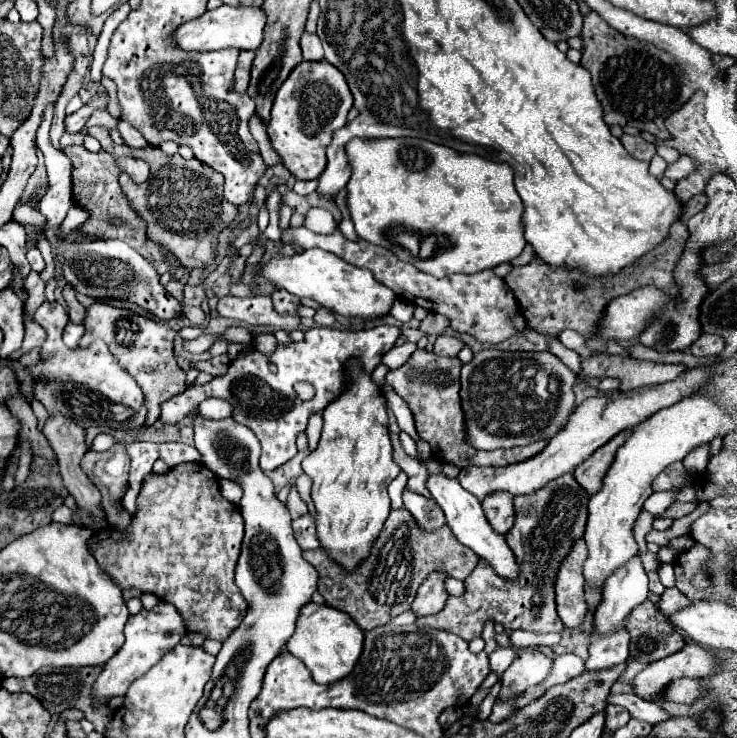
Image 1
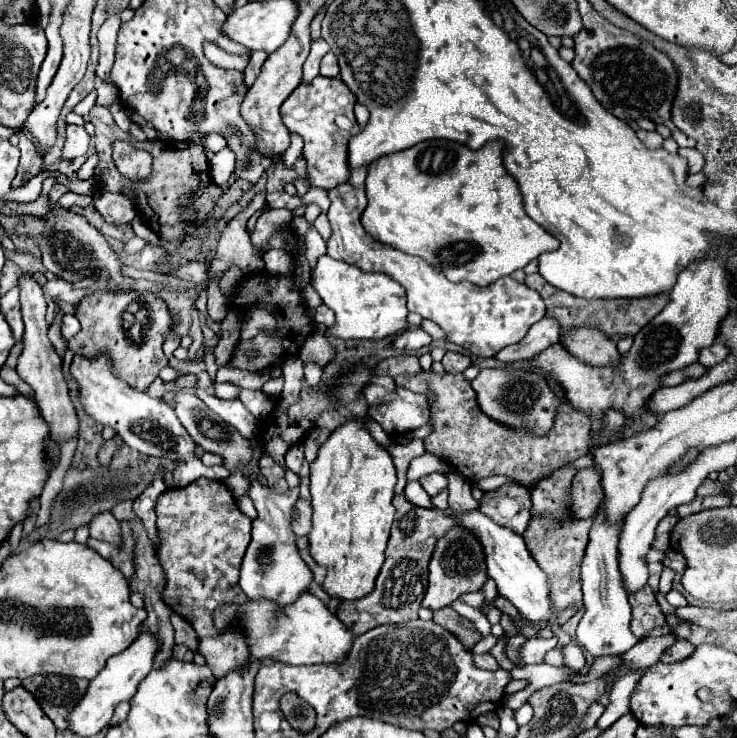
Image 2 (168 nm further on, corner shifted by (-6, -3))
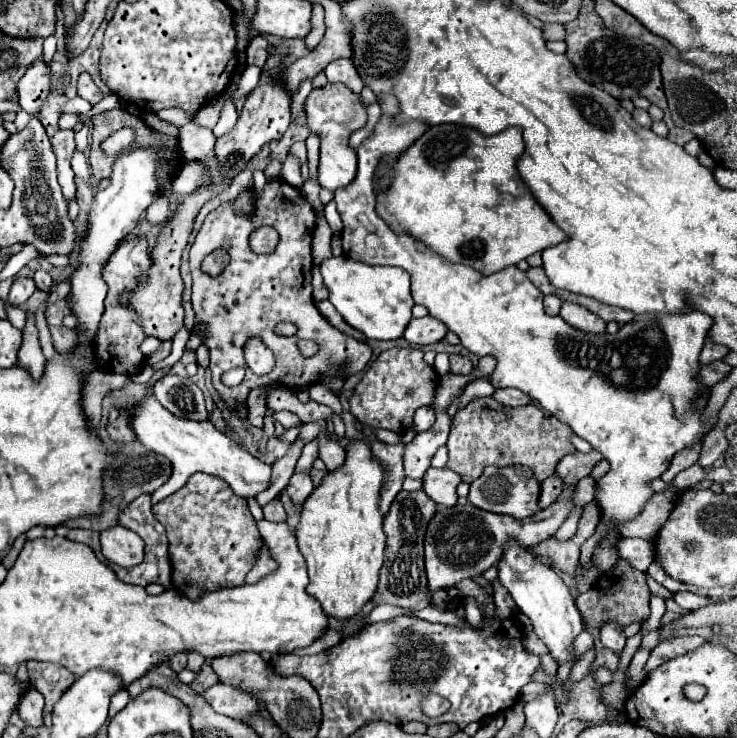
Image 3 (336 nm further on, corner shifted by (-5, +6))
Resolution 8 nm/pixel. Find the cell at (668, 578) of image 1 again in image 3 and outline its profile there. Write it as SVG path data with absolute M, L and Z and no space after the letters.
M676 593L674 595L674 601L686 609L686 611L696 611L696 609L702 609L702 607L708 607L714 603L714 599L710 597L700 597L700 595L694 595L694 593Z

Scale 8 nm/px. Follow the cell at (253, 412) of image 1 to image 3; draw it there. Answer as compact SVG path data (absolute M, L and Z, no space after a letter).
M422 317L422 319L412 319L410 325L406 327L404 339L410 341L412 345L432 345L444 339L448 333L446 325L438 321L436 317Z

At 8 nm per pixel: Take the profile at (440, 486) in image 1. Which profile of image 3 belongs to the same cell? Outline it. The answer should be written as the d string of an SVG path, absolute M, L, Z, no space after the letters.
M506 545L506 555L502 555L502 561L498 563L498 579L502 585L510 591L512 599L516 601L518 609L530 619L534 633L540 637L540 641L548 647L550 655L558 665L564 665L568 661L574 661L574 639L584 631L582 627L582 615L574 603L574 597L566 583L560 579L560 575L536 563L536 557L530 555L520 545Z

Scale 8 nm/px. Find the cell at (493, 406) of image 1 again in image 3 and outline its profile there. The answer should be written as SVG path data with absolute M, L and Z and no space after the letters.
M496 389L494 399L506 407L522 407L522 405L530 403L530 397L526 397L526 393L518 391L518 389Z

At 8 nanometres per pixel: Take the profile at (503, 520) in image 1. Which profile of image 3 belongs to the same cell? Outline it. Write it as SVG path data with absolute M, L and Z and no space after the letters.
M486 467L484 473L470 485L468 493L468 501L472 505L492 513L512 515L516 519L526 519L542 511L538 505L538 497L540 497L540 481L528 467Z

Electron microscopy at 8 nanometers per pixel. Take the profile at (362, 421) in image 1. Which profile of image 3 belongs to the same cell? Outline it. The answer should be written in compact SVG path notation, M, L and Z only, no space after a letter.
M352 441L346 447L346 463L344 467L328 473L320 487L312 491L306 499L300 521L296 525L296 539L300 553L308 565L310 583L306 593L312 595L322 611L328 617L338 621L348 621L356 617L362 607L374 597L378 587L378 571L384 561L384 529L382 529L382 513L378 509L380 503L380 485L382 485L382 467L372 459L372 451L364 441Z

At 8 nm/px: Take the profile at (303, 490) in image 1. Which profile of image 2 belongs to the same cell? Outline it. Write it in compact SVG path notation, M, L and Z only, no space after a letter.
M300 442L288 449L285 454L286 466L294 473L298 473L303 461L304 461L304 446Z

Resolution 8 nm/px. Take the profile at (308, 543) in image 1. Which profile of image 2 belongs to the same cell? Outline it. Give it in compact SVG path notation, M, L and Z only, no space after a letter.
M307 500L295 502L293 530L297 536L307 536L311 532L311 502L307 502Z

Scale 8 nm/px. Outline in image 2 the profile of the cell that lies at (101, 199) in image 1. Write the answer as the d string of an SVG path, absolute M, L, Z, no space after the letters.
M121 146L113 150L113 156L115 156L117 170L131 181L133 178L133 181L142 181L150 176L153 158L145 150L137 150L137 148L131 150L129 146Z

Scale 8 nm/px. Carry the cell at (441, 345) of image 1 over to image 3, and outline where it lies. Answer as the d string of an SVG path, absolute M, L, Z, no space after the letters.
M450 355L450 365L452 365L452 371L460 373L460 375L468 375L472 371L470 359L462 357L462 355Z

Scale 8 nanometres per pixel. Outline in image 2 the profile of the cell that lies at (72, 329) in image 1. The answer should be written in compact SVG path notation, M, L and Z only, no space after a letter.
M63 314L63 336L65 336L65 340L71 340L79 330L81 330L81 324L79 324L79 320L75 318L75 314Z

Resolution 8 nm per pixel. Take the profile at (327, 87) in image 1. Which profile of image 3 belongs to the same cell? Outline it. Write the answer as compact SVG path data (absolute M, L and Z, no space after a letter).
M326 85L322 89L312 89L306 99L306 115L310 131L320 135L320 167L318 167L318 181L322 187L336 191L346 187L356 177L356 151L350 147L350 135L366 125L366 107L362 105L360 97L354 97L346 85Z

